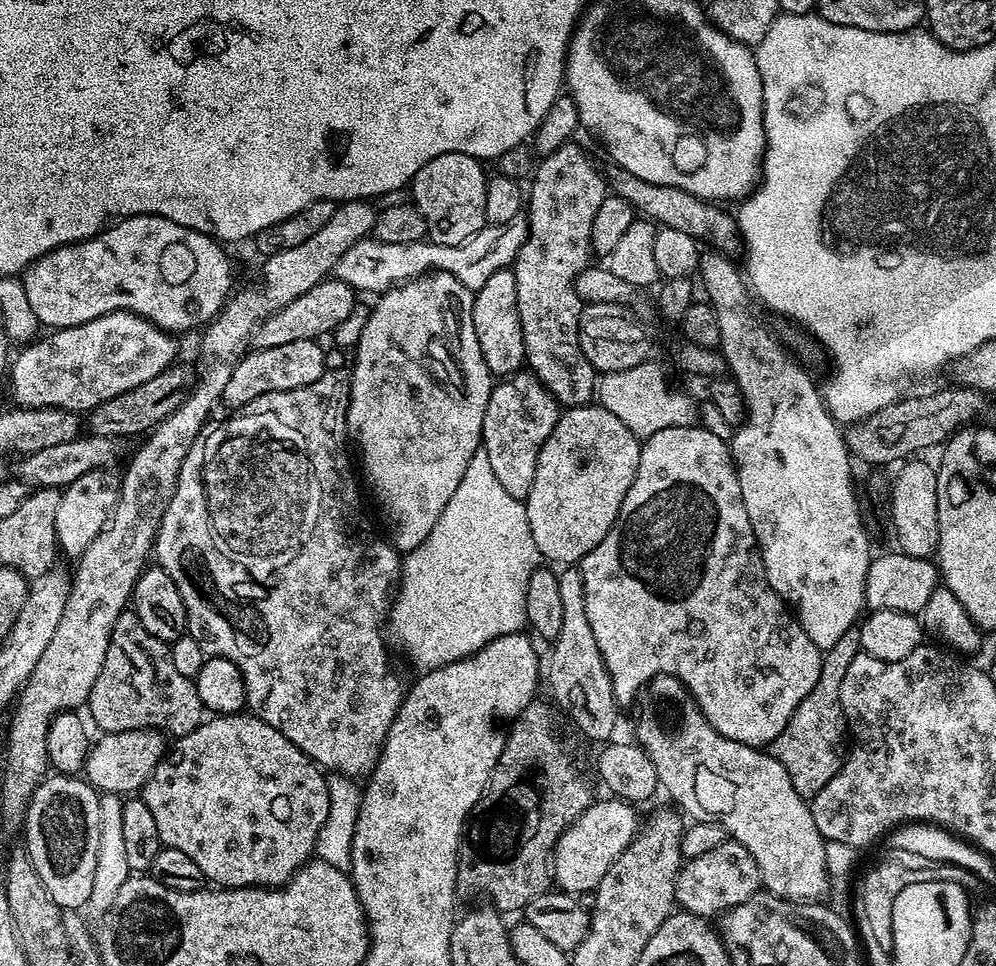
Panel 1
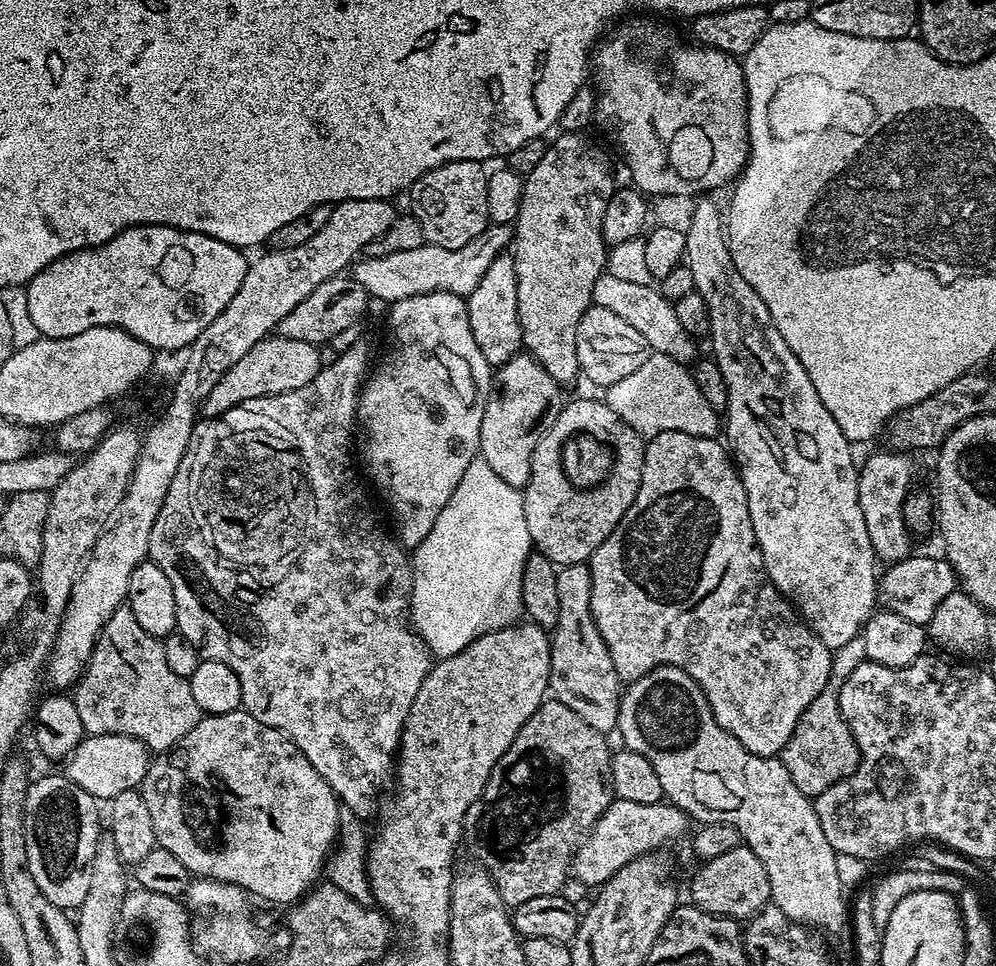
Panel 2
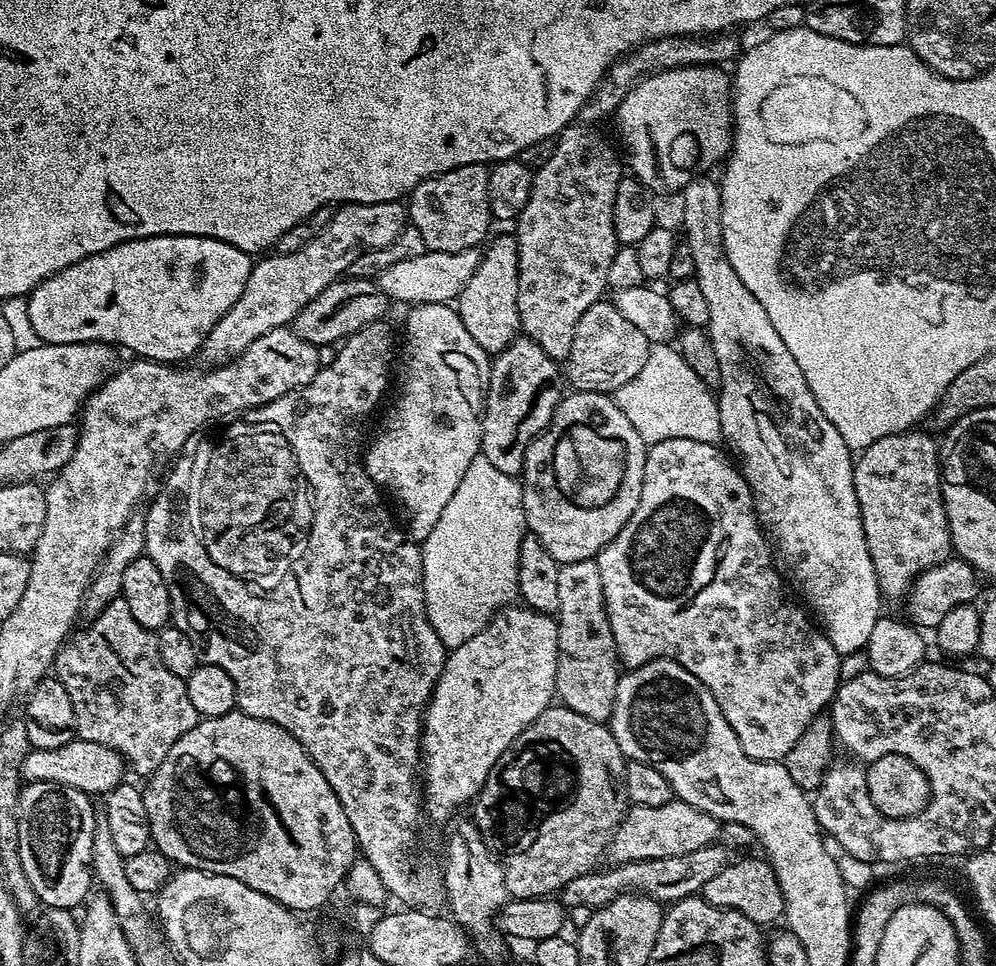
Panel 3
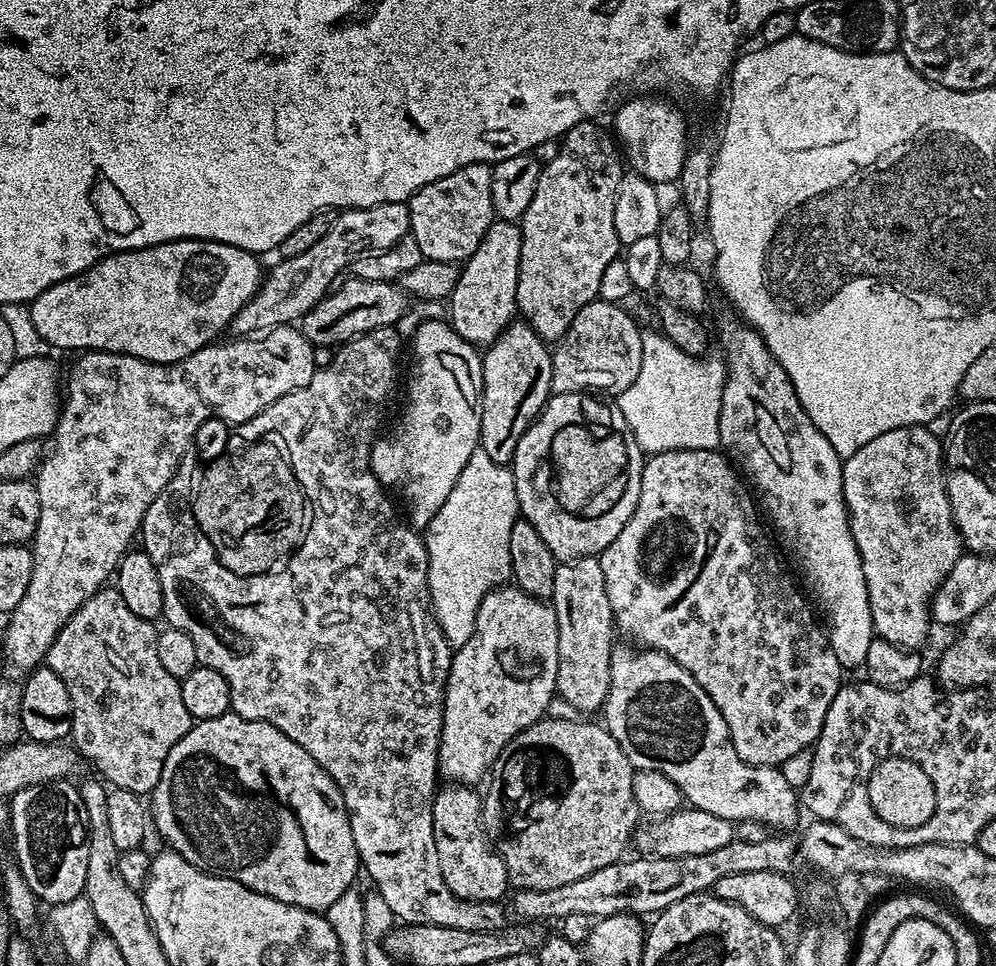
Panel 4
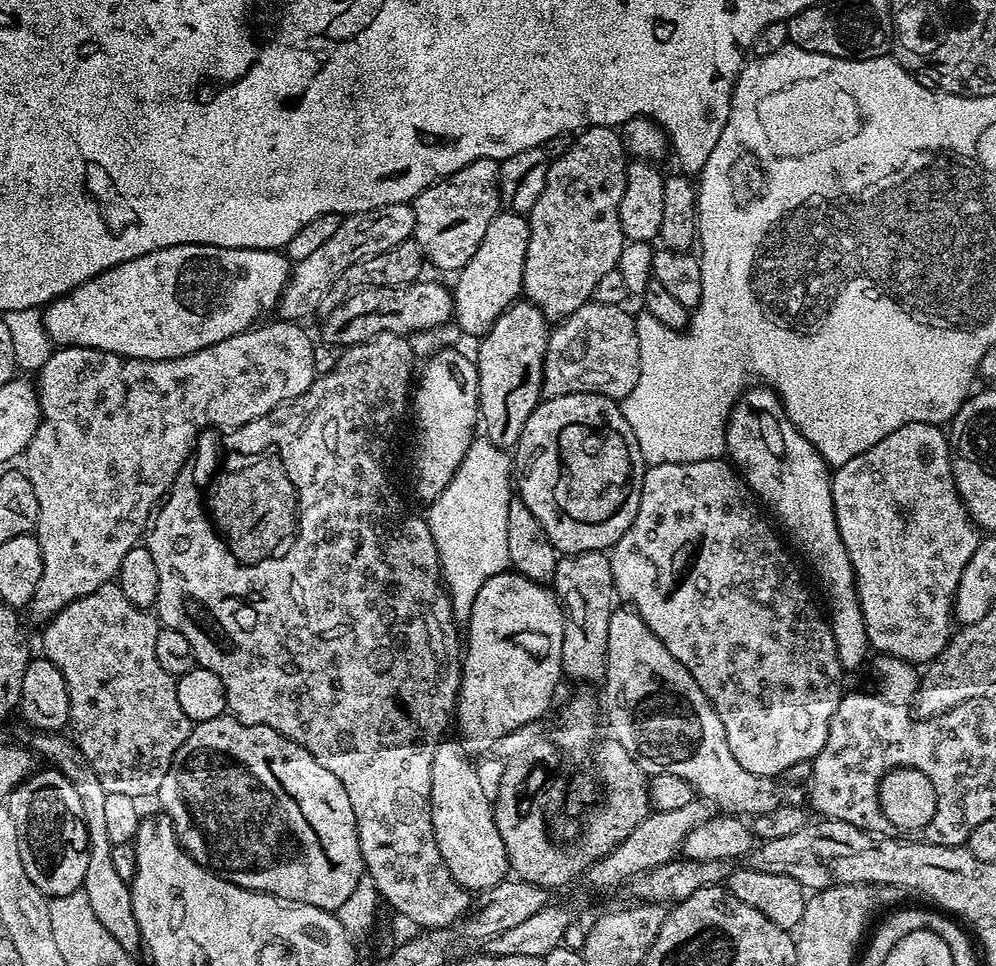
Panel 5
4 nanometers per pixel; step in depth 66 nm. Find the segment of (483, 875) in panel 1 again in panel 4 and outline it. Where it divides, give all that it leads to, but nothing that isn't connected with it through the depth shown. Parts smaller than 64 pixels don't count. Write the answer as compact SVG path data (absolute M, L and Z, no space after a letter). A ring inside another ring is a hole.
M556 716L553 720L542 718L537 724L532 724L526 730L522 730L502 750L502 754L492 765L490 779L487 781L488 793L485 791L480 805L480 817L484 823L484 832L492 841L492 847L502 858L506 866L509 885L519 890L554 890L554 886L566 886L566 882L578 882L578 878L586 878L586 874L594 874L594 870L602 870L602 866L610 866L617 863L625 855L624 847L629 847L634 833L638 827L638 821L642 813L638 802L634 800L634 769L630 758L618 746L618 742L608 732L603 723L591 724L591 719L576 718L580 720L563 720Z

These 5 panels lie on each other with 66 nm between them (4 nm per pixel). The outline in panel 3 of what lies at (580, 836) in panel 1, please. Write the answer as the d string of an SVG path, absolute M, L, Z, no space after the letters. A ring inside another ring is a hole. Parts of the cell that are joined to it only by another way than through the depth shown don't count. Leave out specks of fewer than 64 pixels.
M675 798L662 806L632 806L624 813L624 819L608 843L607 855L612 856L613 865L618 865L691 854L693 850L702 850L717 843L720 826L721 821L710 814Z

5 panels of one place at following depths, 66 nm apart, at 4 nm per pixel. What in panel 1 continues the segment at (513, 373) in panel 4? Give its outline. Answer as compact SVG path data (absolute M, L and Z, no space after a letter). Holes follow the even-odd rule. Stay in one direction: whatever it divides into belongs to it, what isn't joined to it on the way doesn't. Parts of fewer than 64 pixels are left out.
M531 370L518 371L493 383L490 402L486 402L486 414L482 418L482 451L490 458L499 484L514 498L527 500L530 486L534 486L538 454L546 438L550 438L561 411L562 405Z

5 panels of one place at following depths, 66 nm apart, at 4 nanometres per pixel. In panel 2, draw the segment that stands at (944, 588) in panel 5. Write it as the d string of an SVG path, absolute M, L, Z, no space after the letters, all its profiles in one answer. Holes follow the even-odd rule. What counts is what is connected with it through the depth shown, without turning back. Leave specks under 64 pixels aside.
M883 450L868 456L858 468L858 506L862 506L862 518L866 518L866 534L870 534L872 549L876 552L877 561L885 565L896 564L899 560L905 560L913 551L913 537L910 535L906 522L903 520L904 500L913 491L912 479L916 476L916 468L907 451Z

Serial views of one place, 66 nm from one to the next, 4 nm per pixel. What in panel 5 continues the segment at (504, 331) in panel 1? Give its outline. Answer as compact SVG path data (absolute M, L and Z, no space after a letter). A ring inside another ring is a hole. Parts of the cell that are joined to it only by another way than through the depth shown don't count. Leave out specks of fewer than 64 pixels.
M501 210L486 229L482 246L478 246L474 258L470 258L470 262L466 262L466 266L455 273L456 288L451 289L454 324L466 335L473 338L483 336L512 303L521 299L526 246L529 242L530 226L527 215Z

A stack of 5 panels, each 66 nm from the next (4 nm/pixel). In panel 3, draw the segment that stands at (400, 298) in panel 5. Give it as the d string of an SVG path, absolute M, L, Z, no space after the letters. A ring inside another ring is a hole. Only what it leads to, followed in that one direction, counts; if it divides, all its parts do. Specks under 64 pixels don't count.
M341 278L334 281L318 298L306 302L302 310L291 322L291 329L311 344L335 344L353 336L362 326L370 326L370 322L381 319L384 311L390 307L390 301L379 283L372 278Z

